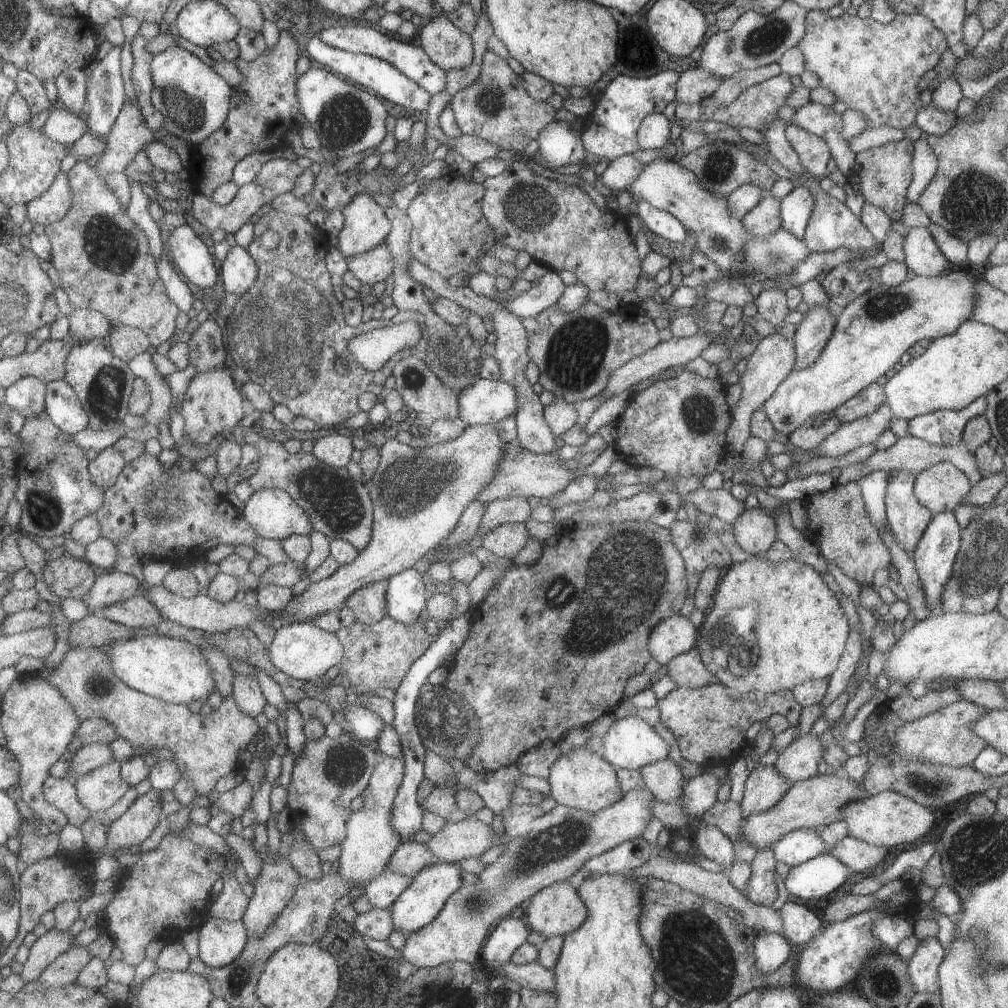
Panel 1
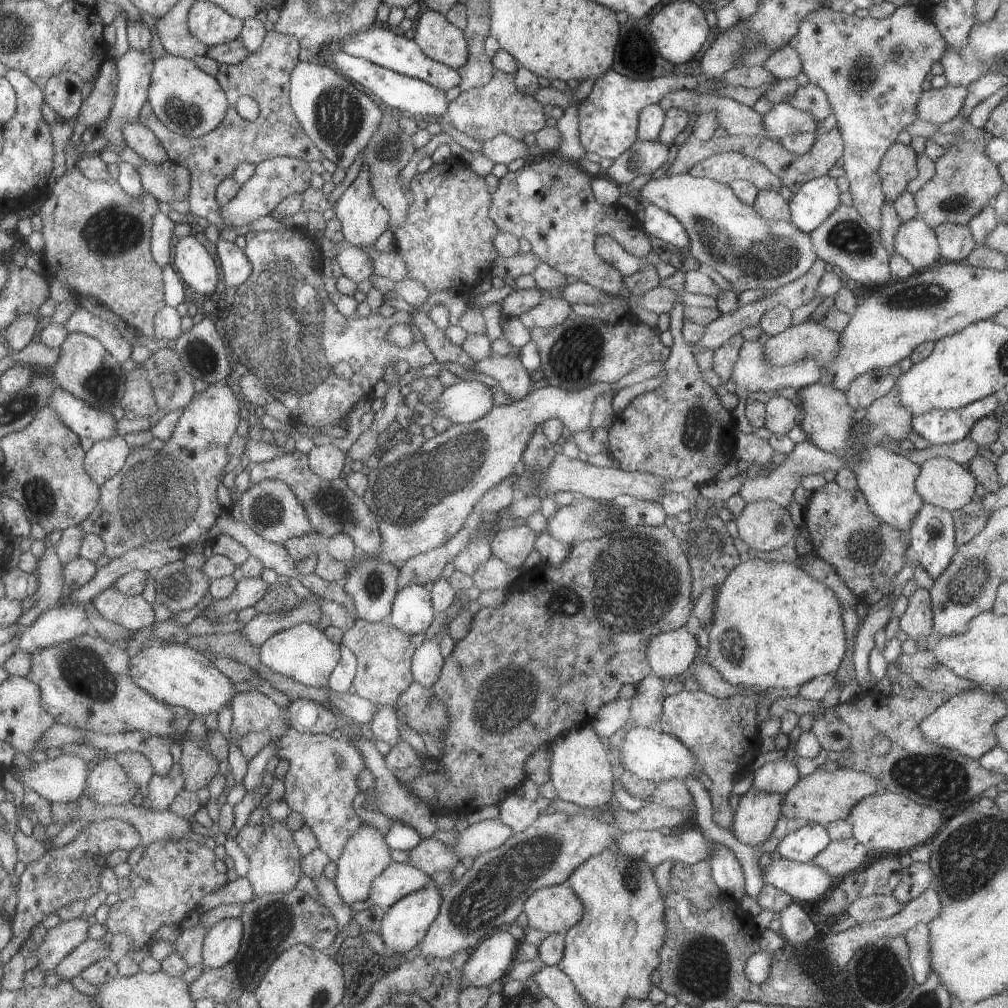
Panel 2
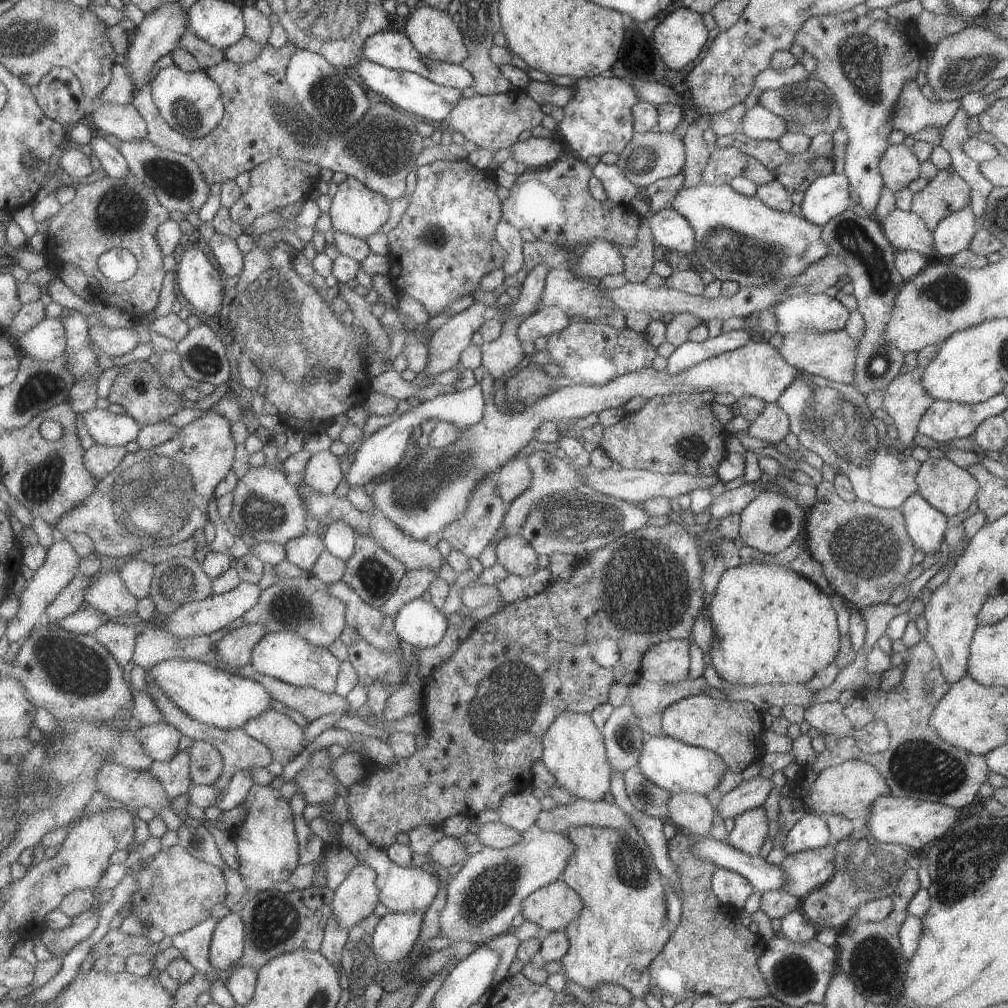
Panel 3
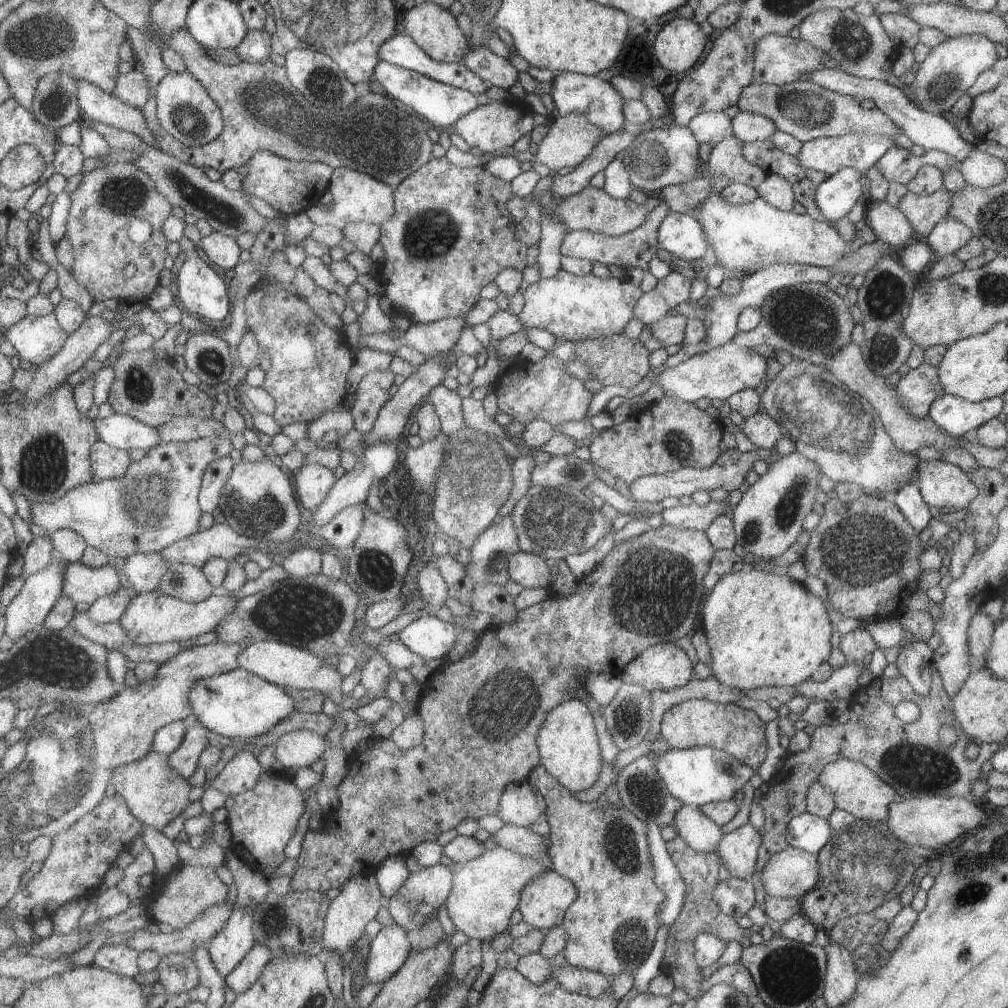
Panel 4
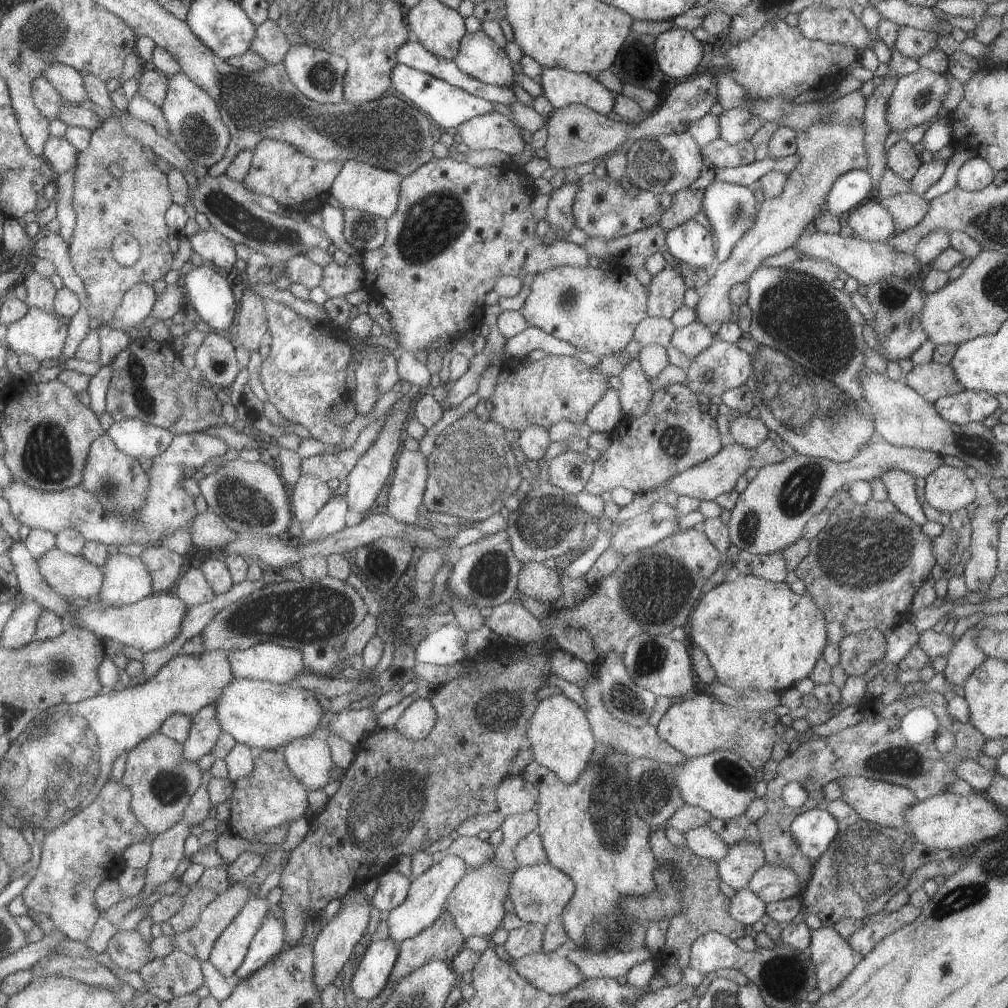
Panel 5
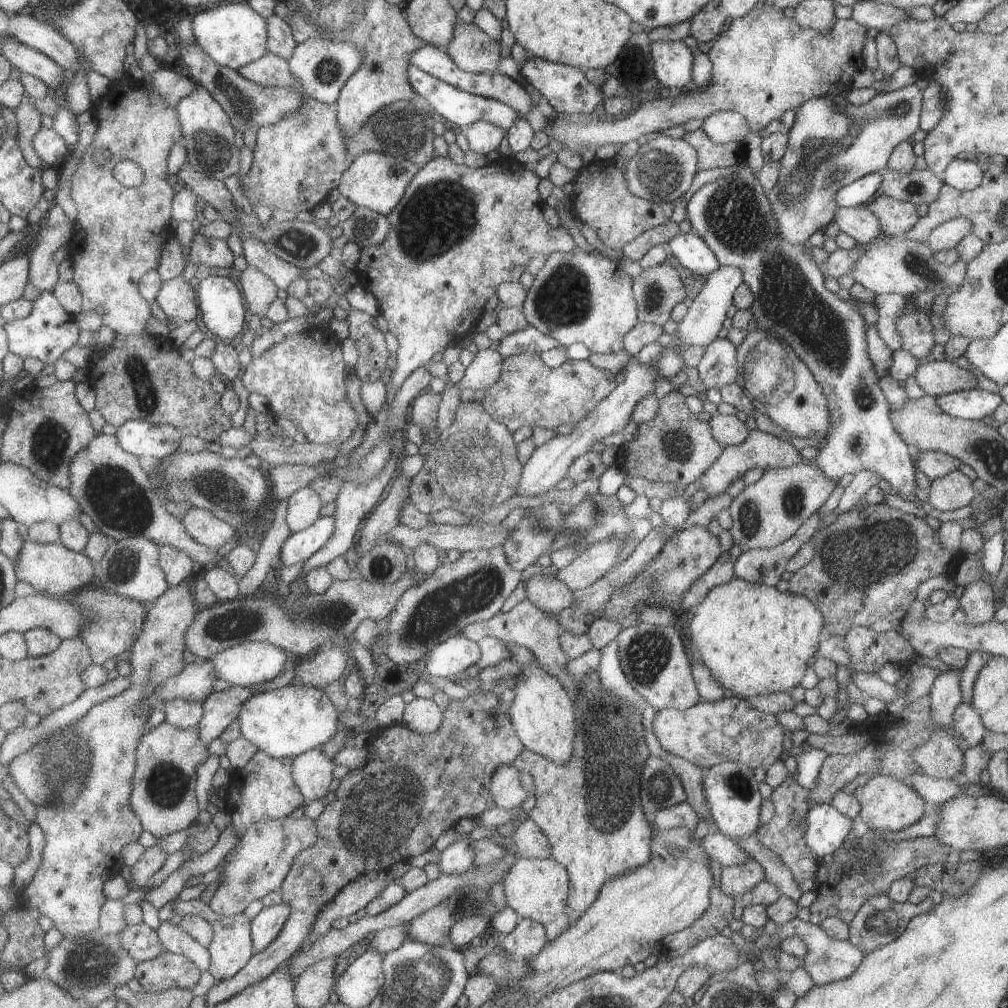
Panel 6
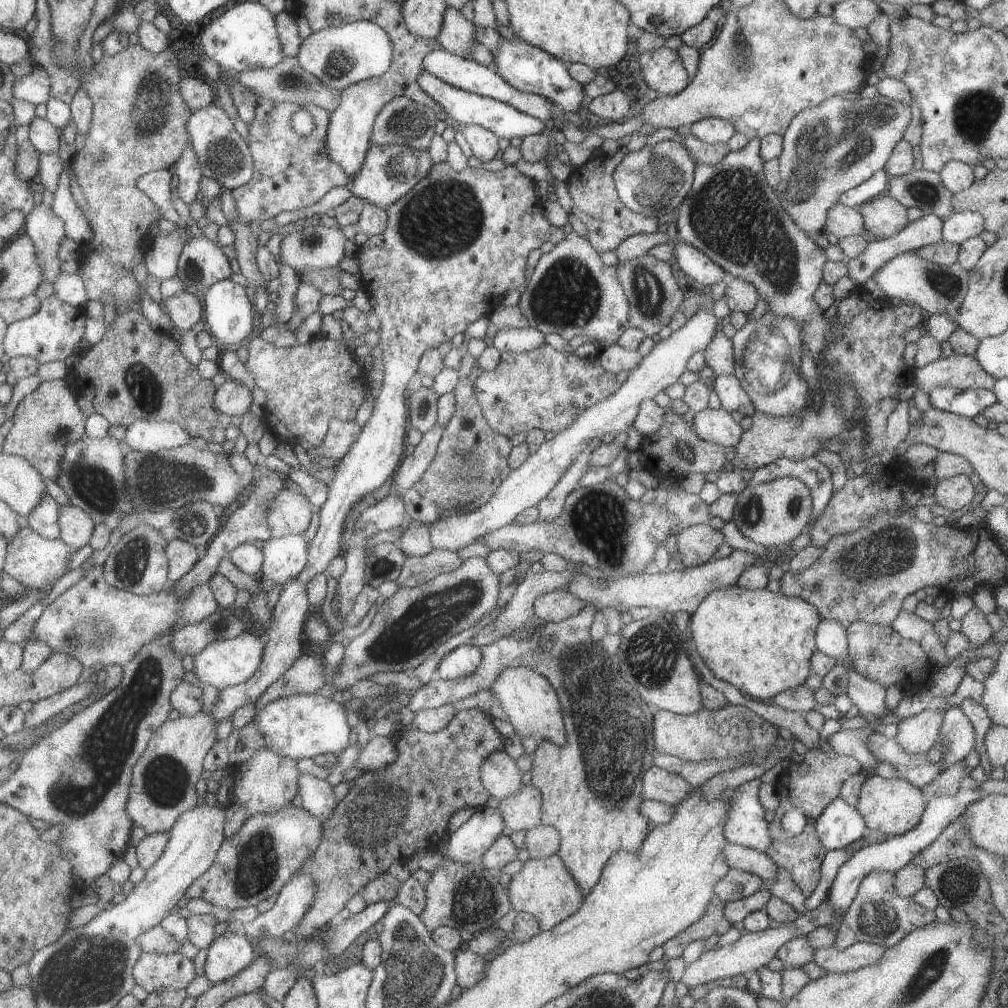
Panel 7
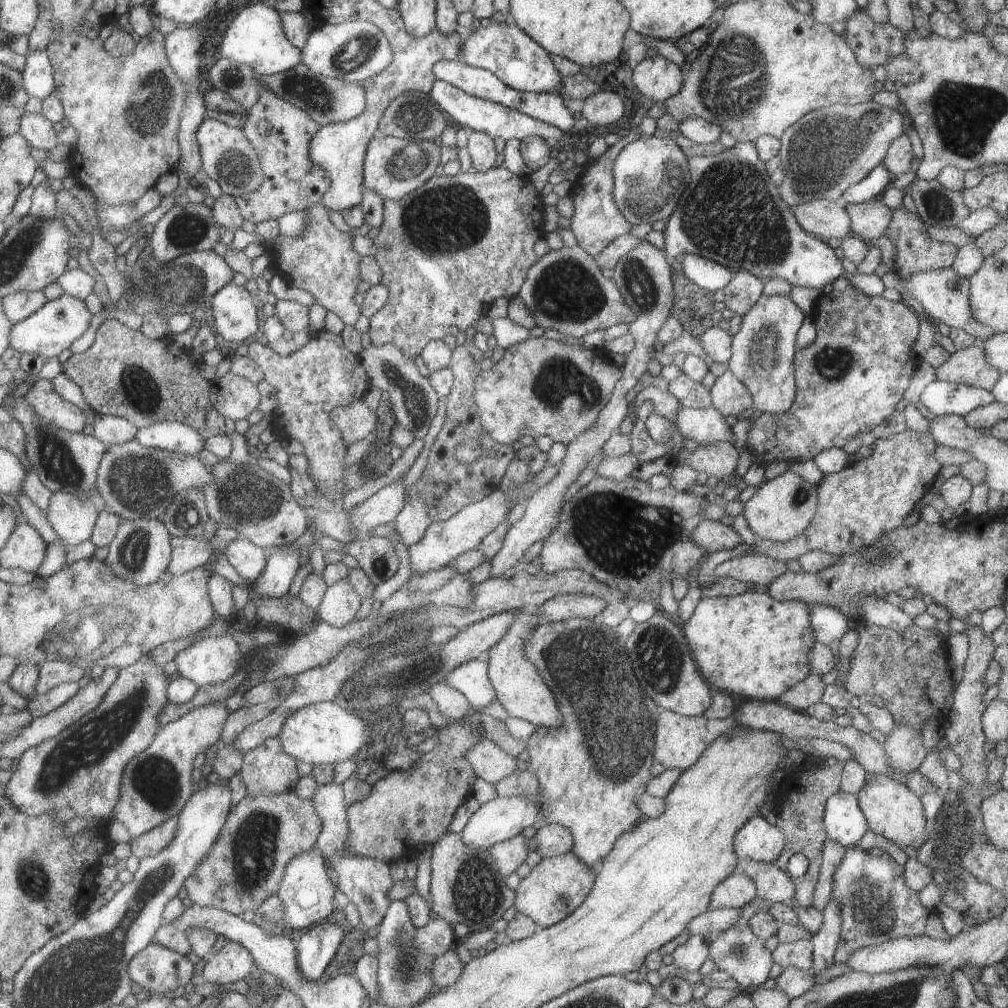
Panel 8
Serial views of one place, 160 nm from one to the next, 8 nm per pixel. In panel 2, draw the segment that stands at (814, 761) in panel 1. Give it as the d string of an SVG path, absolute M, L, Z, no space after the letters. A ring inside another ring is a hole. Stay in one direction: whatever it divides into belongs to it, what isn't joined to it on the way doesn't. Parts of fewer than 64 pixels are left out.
M784 759L765 762L761 767L752 771L751 790L760 793L786 793L799 780L799 774L794 764Z

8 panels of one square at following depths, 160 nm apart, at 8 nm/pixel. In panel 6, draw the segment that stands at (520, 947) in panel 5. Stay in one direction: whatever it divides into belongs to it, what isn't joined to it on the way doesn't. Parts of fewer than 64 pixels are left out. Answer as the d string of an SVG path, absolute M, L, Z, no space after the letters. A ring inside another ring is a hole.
M520 918L508 934L503 935L499 945L516 961L525 961L539 952L546 943L546 934L542 924L533 919Z

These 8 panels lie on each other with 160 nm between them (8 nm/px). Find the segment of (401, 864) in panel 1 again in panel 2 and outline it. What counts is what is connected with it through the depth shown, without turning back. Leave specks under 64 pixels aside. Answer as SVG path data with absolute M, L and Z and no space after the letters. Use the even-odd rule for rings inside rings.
M421 839L419 844L409 851L409 864L431 876L434 872L449 873L459 861L458 856L448 845L437 839Z

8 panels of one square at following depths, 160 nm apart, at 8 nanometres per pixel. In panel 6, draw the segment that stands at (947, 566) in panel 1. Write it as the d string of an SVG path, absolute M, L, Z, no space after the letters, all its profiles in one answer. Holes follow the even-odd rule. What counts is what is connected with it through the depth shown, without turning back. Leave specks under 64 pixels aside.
M740 160L737 165L737 170L730 174L726 174L724 177L714 180L713 182L703 184L697 188L688 202L685 205L687 222L691 225L691 231L696 232L701 240L709 247L709 250L715 255L720 265L731 265L737 267L742 274L742 282L745 283L750 291L753 293L753 304L750 309L752 316L755 319L757 328L763 330L763 332L769 332L772 336L775 336L779 342L787 346L805 363L805 366L811 371L815 382L819 385L823 396L825 397L828 410L828 433L826 434L825 444L819 448L818 453L814 459L809 462L814 467L817 467L821 474L828 481L835 483L840 478L843 478L847 473L856 473L863 469L871 471L877 474L879 478L886 480L891 487L897 492L903 494L903 498L906 498L908 494L911 494L915 490L915 467L912 465L910 448L905 444L905 441L901 438L901 435L895 430L892 420L890 419L890 406L887 400L883 396L883 392L877 385L878 377L875 375L873 365L869 360L866 353L866 342L865 342L865 331L866 326L864 325L863 319L860 313L858 313L853 307L850 307L847 302L840 300L835 293L828 292L823 285L823 274L819 270L819 267L815 265L813 259L809 255L809 246L807 244L791 244L784 241L778 233L778 226L772 213L772 206L770 205L769 199L767 198L765 190L759 184L756 174L751 171L751 168L747 165L745 160Z

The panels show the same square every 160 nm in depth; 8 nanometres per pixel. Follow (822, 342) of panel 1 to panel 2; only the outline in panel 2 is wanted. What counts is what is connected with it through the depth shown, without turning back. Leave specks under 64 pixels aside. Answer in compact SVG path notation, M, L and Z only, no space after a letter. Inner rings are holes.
M757 340L744 341L738 351L737 358L728 378L735 384L734 393L737 395L737 405L730 411L735 422L735 430L744 434L753 432L753 428L744 414L745 403L750 395L756 394L759 390L765 392L785 387L798 390L804 385L819 381L822 375L814 359L803 359L787 365L774 365L765 361L763 350L763 346Z

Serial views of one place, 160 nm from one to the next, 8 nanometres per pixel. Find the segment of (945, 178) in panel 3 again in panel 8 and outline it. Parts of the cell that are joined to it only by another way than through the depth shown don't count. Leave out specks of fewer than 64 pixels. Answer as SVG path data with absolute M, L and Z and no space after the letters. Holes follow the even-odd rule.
M879 199L860 202L859 204L843 204L850 218L850 233L866 241L879 238L885 234L891 216L890 207L886 207Z

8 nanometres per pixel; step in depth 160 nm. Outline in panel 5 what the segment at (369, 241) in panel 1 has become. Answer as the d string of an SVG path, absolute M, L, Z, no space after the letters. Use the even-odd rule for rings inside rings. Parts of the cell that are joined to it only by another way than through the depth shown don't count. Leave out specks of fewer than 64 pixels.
M348 160L332 186L332 194L340 202L343 209L355 209L388 219L396 212L399 202L400 182L403 177L396 171L385 170L366 162Z

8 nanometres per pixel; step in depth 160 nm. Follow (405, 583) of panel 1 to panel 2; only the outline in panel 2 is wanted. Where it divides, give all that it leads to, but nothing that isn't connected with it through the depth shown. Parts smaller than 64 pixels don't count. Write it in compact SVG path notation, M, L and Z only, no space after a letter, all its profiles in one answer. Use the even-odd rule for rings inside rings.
M419 585L398 589L386 622L409 636L425 632L435 622L429 592Z

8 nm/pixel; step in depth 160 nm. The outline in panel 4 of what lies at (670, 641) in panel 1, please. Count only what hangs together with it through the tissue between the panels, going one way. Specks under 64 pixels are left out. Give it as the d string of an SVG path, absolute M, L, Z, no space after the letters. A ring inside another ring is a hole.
M659 643L627 662L619 678L647 691L670 690L687 684L692 668L691 660L676 643Z

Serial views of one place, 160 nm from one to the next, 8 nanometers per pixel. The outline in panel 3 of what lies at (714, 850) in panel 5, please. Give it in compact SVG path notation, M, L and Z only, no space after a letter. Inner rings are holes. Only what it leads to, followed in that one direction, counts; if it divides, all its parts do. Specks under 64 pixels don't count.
M693 792L671 793L667 798L667 822L687 830L689 835L710 836L714 813L712 797Z

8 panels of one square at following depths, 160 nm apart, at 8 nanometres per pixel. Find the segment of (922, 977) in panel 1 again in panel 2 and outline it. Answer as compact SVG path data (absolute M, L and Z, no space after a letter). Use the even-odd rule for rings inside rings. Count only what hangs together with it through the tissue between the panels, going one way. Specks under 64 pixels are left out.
M916 922L904 933L904 939L908 946L909 962L912 977L916 984L921 984L930 973L929 964L929 933L925 923Z

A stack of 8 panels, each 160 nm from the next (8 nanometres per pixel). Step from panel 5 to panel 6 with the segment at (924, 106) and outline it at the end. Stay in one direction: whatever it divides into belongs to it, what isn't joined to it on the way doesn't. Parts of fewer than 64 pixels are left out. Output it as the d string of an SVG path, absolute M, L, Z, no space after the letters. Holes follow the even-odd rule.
M913 84L890 93L879 93L867 102L852 105L845 96L823 95L806 100L796 110L795 121L787 132L787 146L781 156L780 171L775 186L766 192L780 237L791 244L807 244L807 238L815 230L824 231L832 222L836 209L836 192L846 184L862 176L881 172L887 168L888 158L894 146L910 140L918 128L921 108L922 84ZM720 265L717 270L709 273L700 293L691 301L685 316L678 322L674 330L674 336L686 347L699 345L706 347L716 339L717 333L721 330L721 322L725 320L725 312L732 304L732 296L736 286L742 282L741 271L731 265Z

